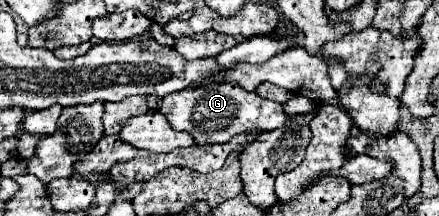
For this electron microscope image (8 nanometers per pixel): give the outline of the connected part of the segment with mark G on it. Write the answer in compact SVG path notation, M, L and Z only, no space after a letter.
M206 83L196 89L184 89L172 93L162 99L158 111L164 113L172 129L190 133L196 145L226 143L230 137L244 133L248 129L270 131L270 129L284 127L288 121L280 103L264 99L258 93L250 93L236 83Z

